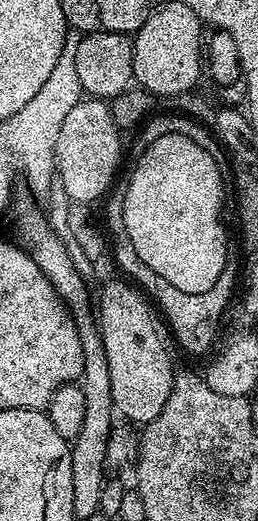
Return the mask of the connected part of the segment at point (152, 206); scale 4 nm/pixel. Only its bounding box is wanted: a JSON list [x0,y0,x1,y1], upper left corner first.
[125,134,225,291]

